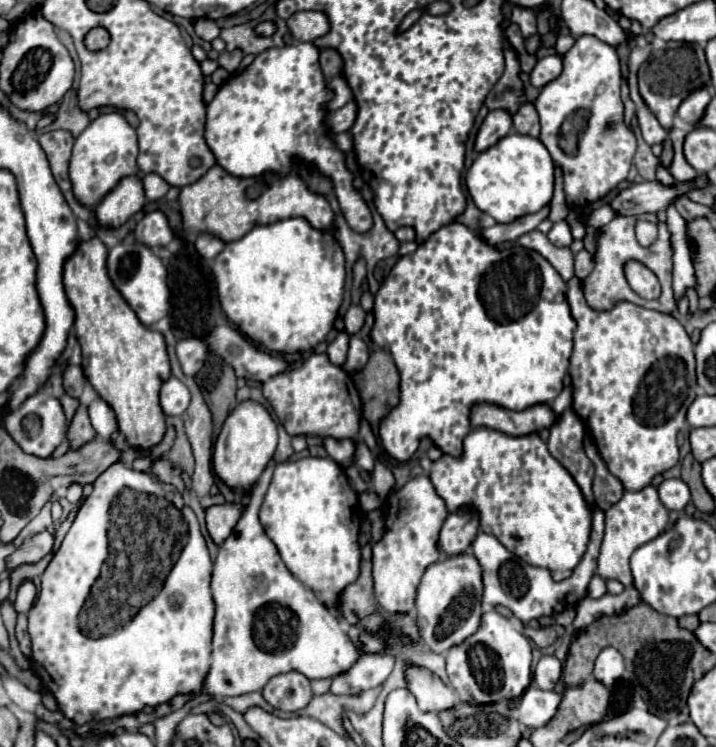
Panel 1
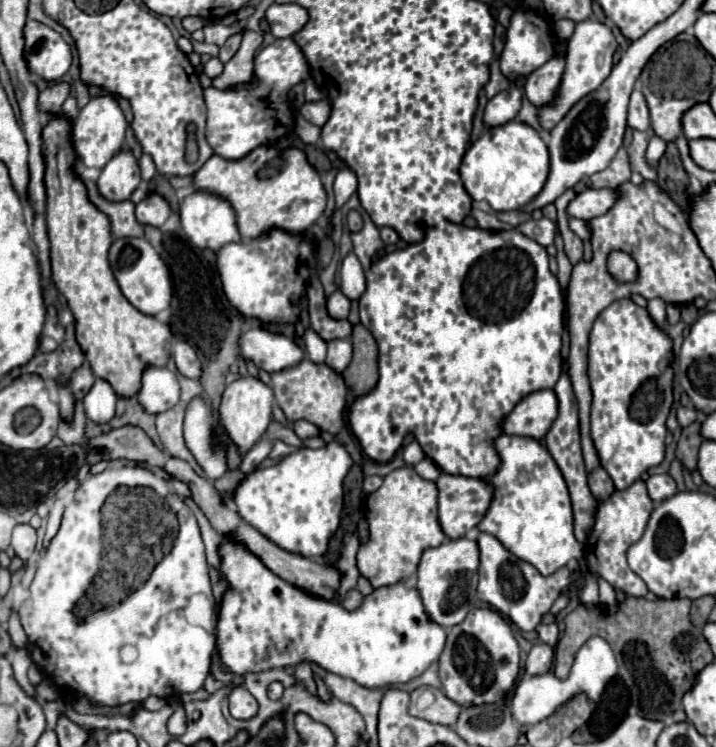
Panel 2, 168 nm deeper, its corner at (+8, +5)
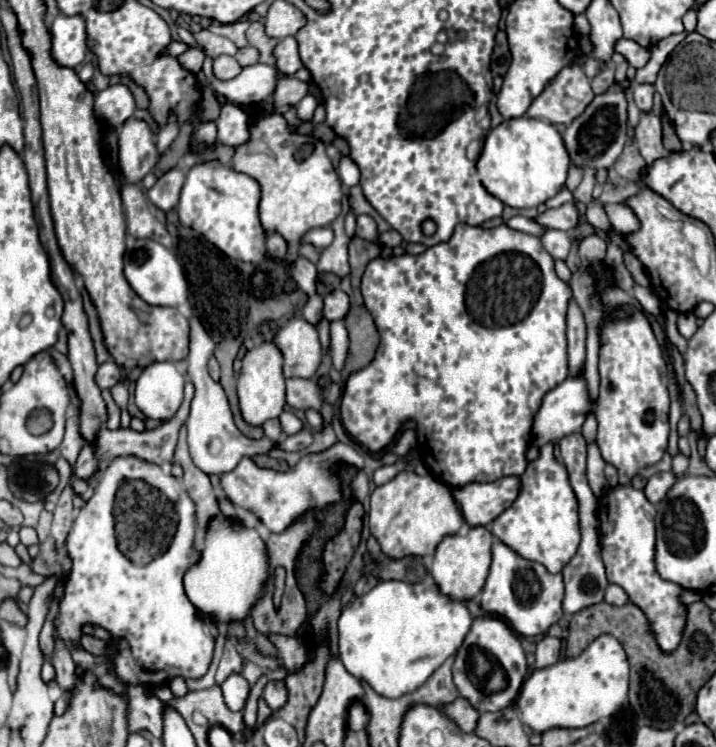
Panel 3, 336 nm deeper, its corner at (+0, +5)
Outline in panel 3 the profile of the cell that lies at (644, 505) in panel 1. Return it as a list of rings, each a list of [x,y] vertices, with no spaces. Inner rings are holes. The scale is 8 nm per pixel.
[[[618,485],[600,497],[600,547],[608,581],[620,585],[628,593],[630,601],[646,613],[660,649],[672,651],[678,647],[682,637],[686,609],[678,597],[682,587],[664,581],[654,569],[654,517],[656,507],[646,499],[644,491],[638,491],[632,485]]]

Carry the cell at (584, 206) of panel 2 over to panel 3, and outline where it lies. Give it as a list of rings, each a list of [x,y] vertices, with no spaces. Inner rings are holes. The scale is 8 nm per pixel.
[[[564,203],[558,209],[546,209],[546,213],[538,215],[536,221],[540,221],[544,227],[548,229],[562,229],[562,231],[570,231],[576,227],[580,213],[576,209],[574,203]]]

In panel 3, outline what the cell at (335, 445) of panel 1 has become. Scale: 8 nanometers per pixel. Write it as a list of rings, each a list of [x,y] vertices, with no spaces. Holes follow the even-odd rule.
[[[284,411],[280,415],[280,423],[282,423],[282,429],[286,435],[294,435],[294,433],[304,429],[304,421],[300,417],[296,417],[294,413],[288,413],[288,411]]]

